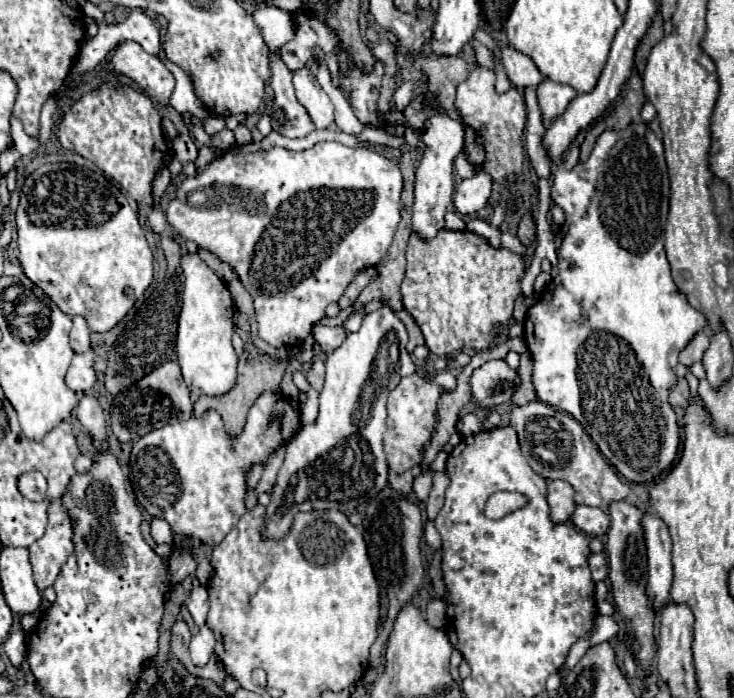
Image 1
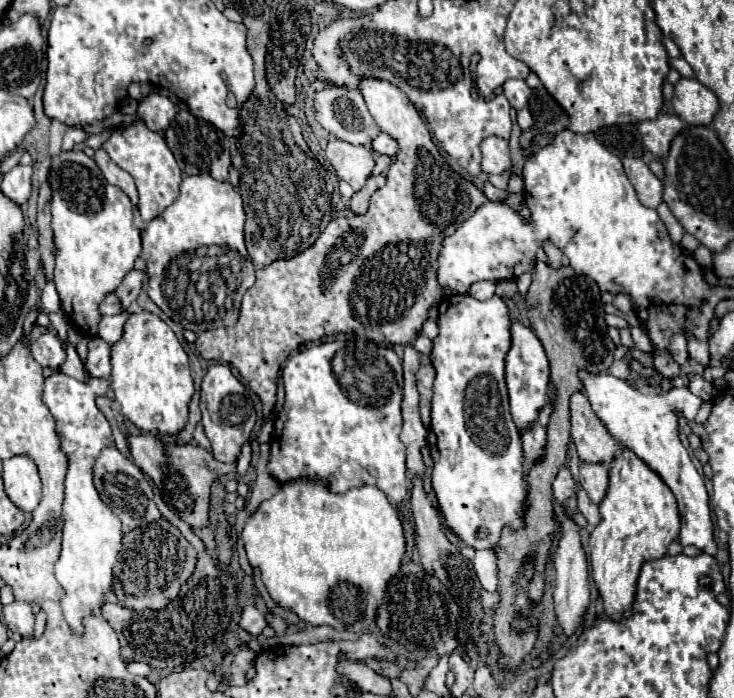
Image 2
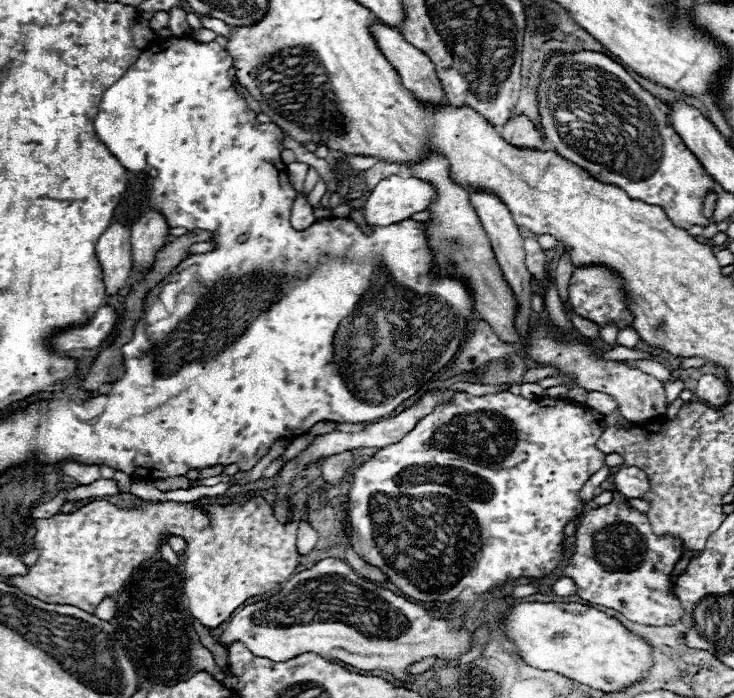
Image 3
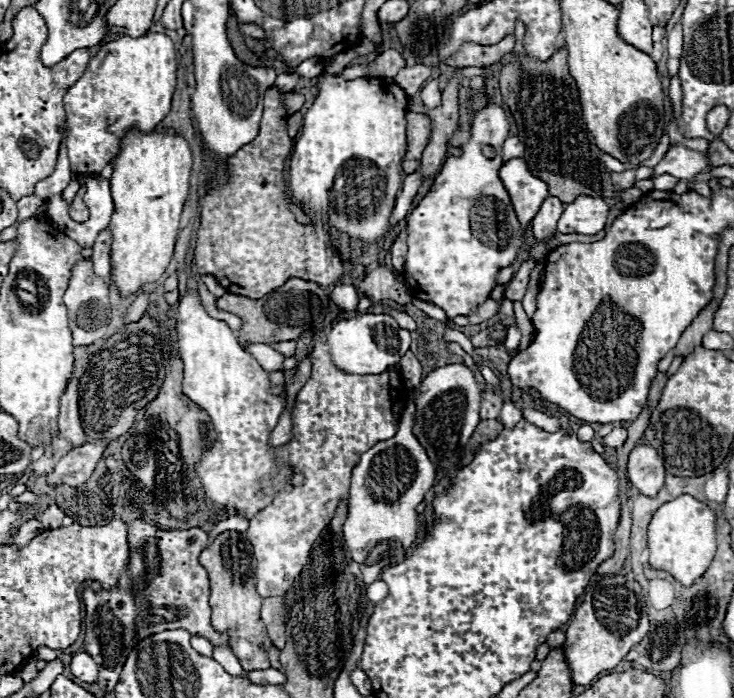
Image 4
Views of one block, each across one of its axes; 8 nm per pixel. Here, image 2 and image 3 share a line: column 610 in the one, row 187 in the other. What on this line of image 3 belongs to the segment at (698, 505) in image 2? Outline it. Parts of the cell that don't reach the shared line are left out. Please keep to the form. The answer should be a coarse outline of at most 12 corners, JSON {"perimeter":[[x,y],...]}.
{"perimeter":[[388,176],[370,192],[364,218],[390,226],[438,198],[420,178]]}

